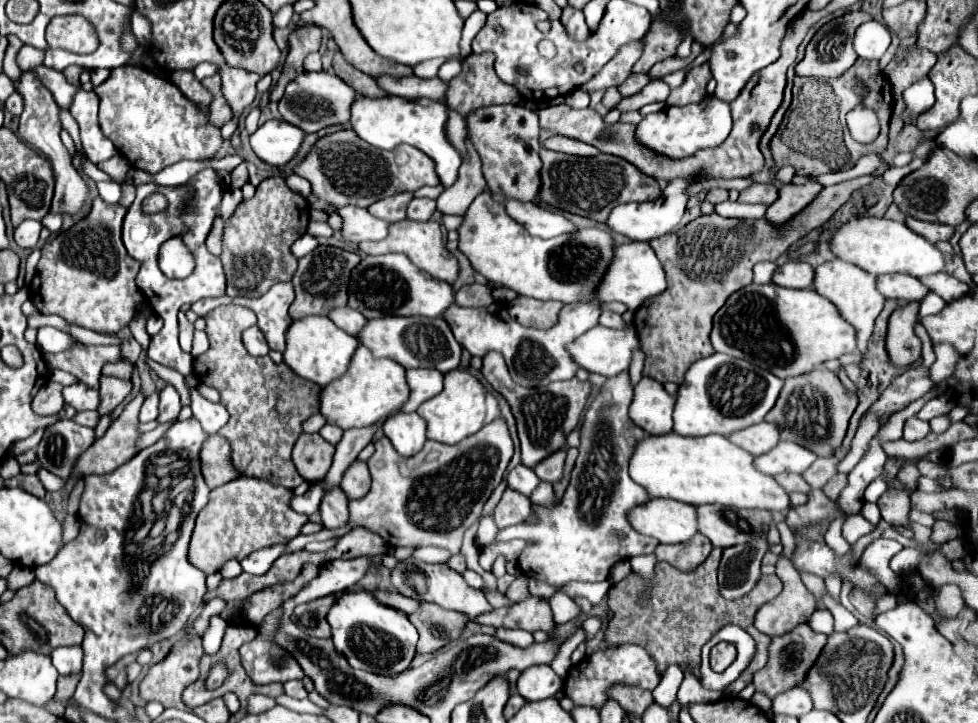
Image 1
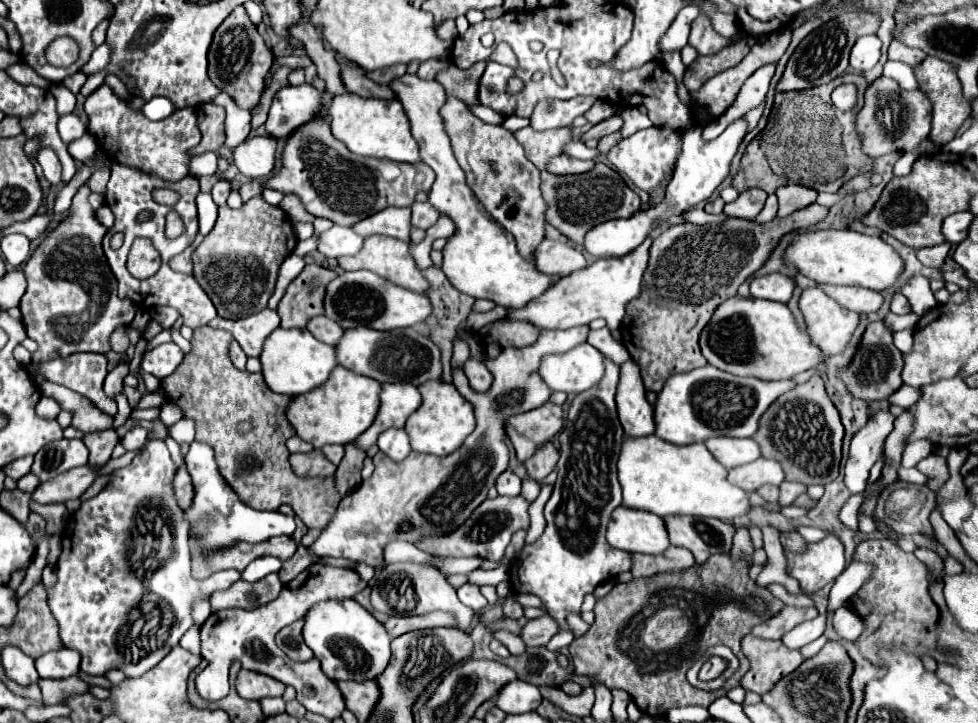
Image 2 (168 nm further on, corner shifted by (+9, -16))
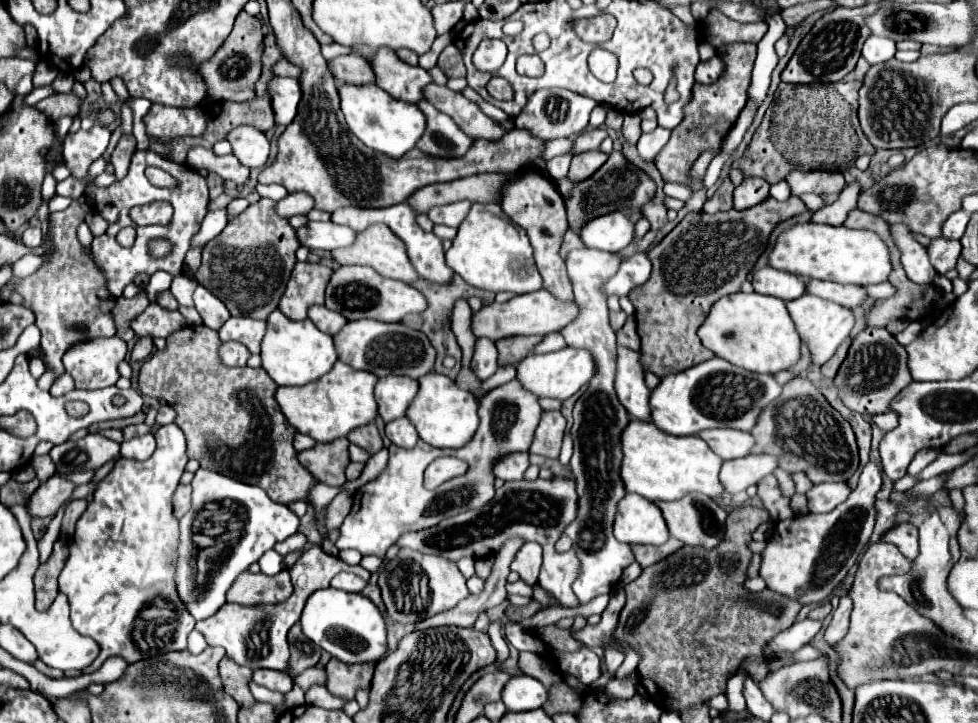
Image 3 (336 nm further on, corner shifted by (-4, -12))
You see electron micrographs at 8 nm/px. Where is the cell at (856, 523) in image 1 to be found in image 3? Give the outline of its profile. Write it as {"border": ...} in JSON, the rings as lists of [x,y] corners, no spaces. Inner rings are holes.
{"border":[[[868,462],[860,474],[860,484],[856,486],[856,490],[848,496],[846,502],[838,504],[832,512],[828,514],[808,512],[802,516],[792,516],[792,518],[776,522],[772,528],[772,536],[768,538],[766,548],[762,552],[762,564],[758,570],[768,590],[778,592],[780,596],[786,596],[790,600],[798,600],[800,604],[820,604],[822,600],[826,600],[832,594],[832,590],[844,580],[848,570],[856,564],[856,560],[868,546],[868,540],[876,524],[876,516],[878,516],[874,502],[876,502],[876,492],[880,490],[880,486],[882,486],[882,472],[874,462]]]}

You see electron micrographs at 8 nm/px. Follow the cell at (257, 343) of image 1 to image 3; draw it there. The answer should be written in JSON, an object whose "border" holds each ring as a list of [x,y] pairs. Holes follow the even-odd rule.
{"border":[[[224,342],[218,350],[218,356],[220,356],[220,362],[226,366],[246,366],[250,352],[240,342]]]}

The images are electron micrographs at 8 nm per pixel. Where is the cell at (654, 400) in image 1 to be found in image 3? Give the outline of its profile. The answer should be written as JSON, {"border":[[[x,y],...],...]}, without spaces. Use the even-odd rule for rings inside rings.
{"border":[[[618,346],[618,374],[614,380],[614,388],[622,406],[636,420],[650,418],[650,390],[644,384],[644,370],[640,366],[640,354]]]}

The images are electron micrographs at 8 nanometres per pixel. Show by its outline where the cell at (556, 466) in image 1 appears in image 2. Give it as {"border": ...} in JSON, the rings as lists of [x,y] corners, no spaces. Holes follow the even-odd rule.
{"border":[[[551,442],[549,444],[543,444],[533,454],[533,458],[529,458],[525,462],[525,468],[527,468],[529,478],[535,480],[535,482],[543,482],[543,478],[557,466],[557,460],[559,460],[559,452],[555,450],[555,446]]]}

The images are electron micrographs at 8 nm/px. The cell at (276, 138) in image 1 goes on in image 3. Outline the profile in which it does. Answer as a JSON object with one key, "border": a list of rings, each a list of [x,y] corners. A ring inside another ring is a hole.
{"border":[[[238,126],[226,136],[226,140],[232,144],[232,154],[240,160],[240,164],[248,168],[266,166],[270,154],[270,142],[258,128]]]}

